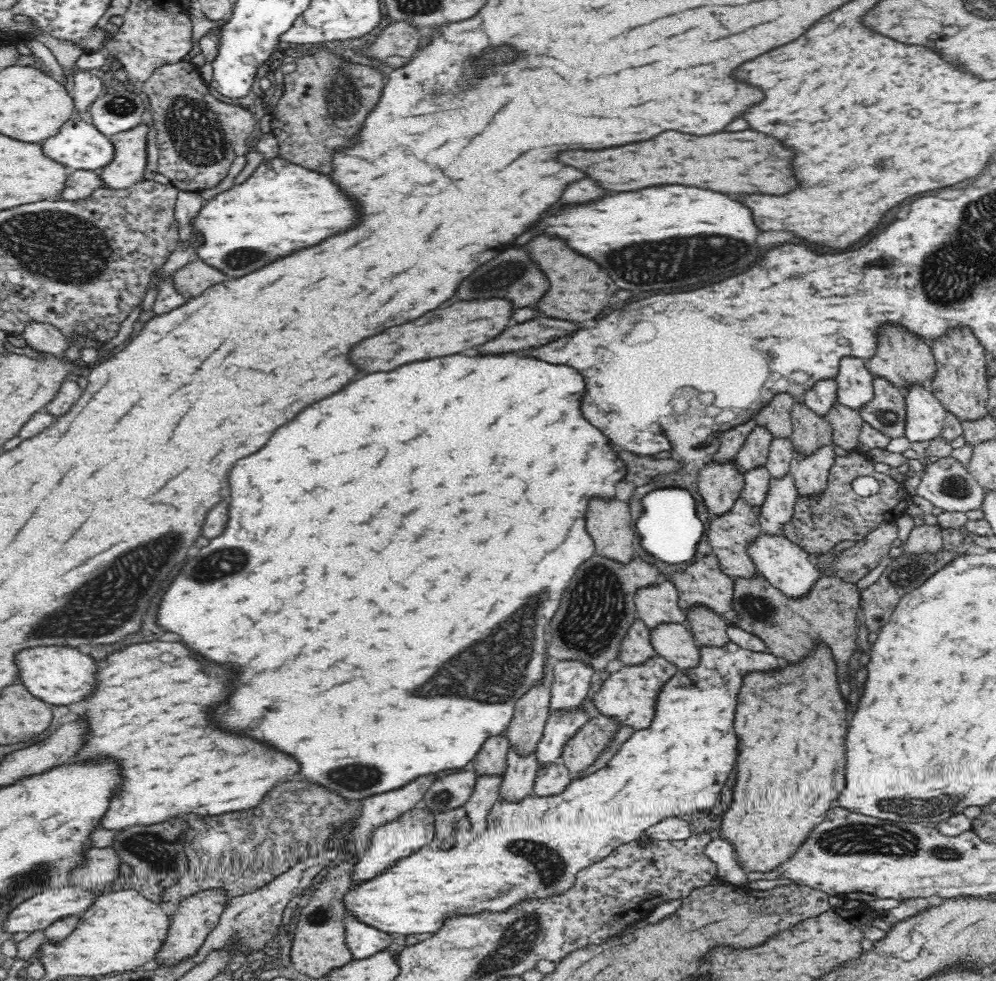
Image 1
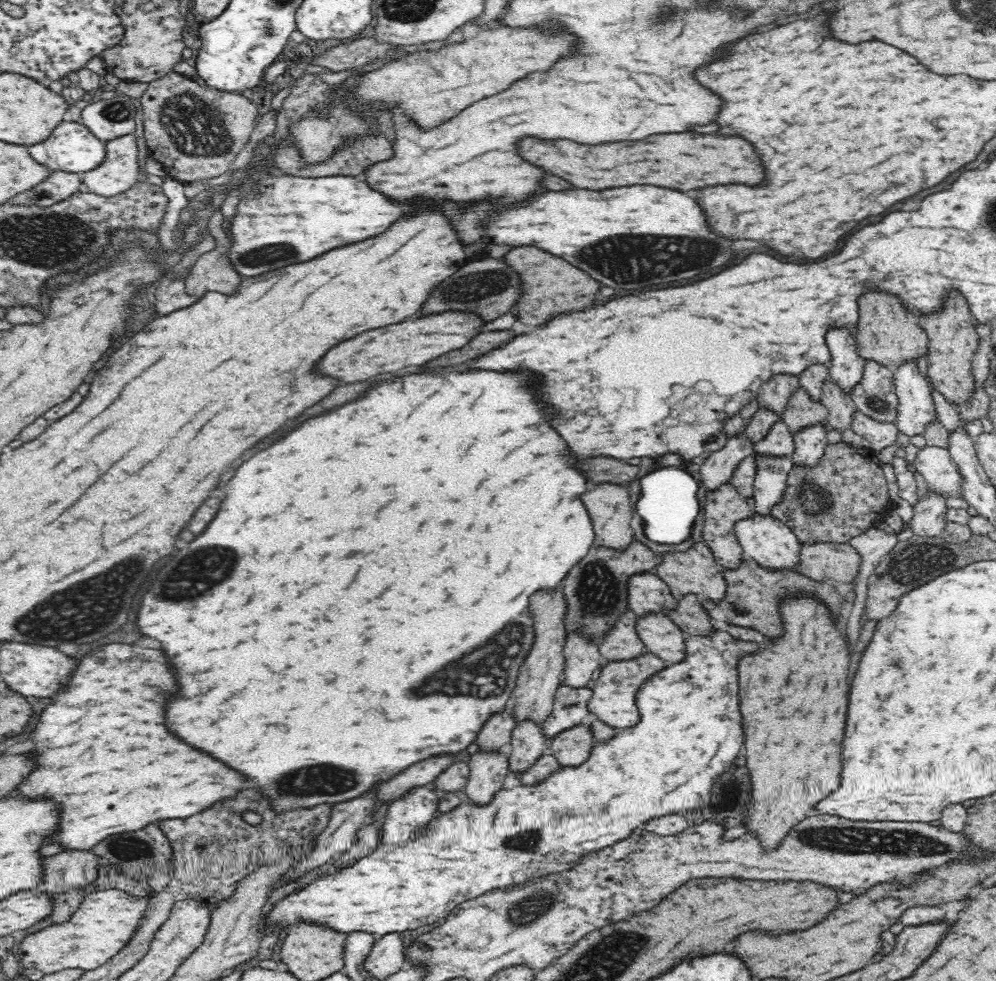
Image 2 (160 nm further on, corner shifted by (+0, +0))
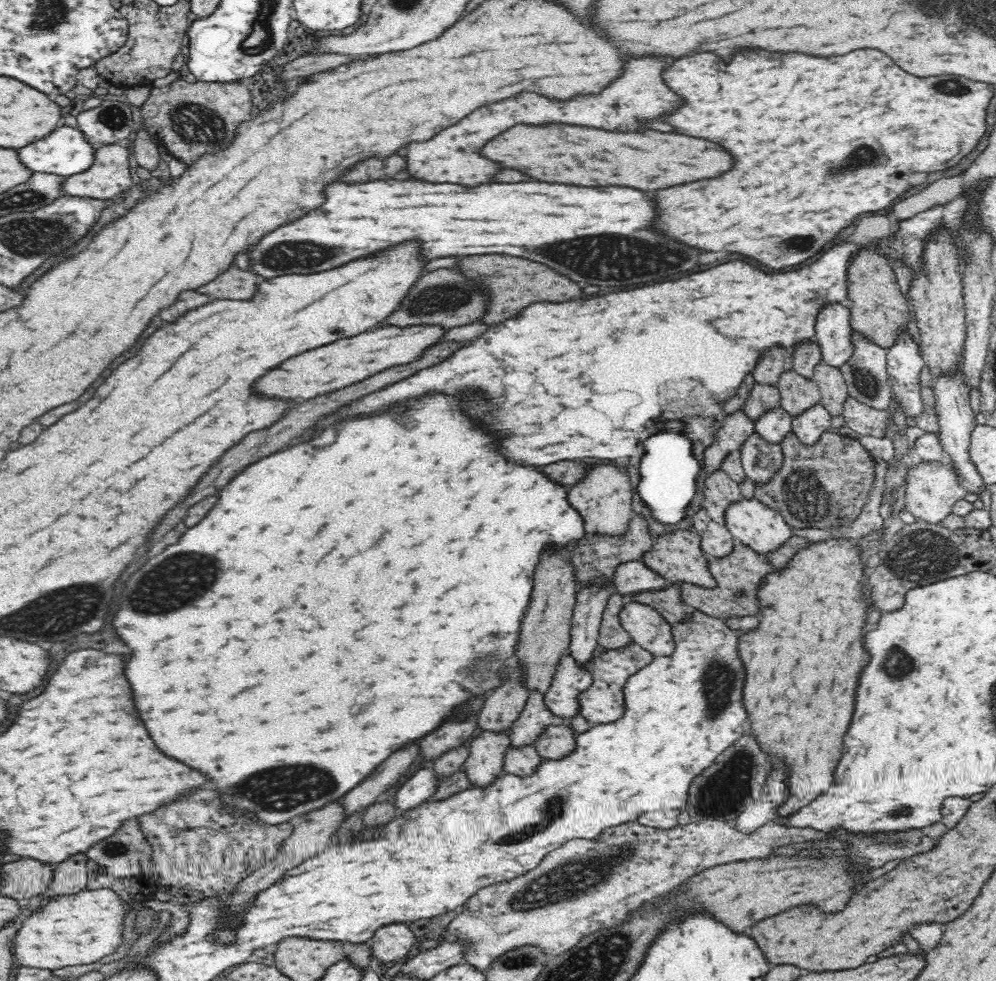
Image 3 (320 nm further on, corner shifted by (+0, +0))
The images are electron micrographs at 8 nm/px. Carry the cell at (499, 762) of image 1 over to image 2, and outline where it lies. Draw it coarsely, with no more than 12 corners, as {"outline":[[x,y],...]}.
{"outline":[[510,707],[478,732],[479,752],[500,752],[516,722]]}

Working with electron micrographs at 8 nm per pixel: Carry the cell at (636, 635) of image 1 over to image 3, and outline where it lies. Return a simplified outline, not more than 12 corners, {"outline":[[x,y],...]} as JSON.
{"outline":[[610,594],[599,626],[603,650],[624,650],[633,637],[622,626],[627,602]]}

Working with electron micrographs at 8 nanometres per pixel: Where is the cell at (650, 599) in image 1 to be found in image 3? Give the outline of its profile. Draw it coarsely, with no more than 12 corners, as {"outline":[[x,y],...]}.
{"outline":[[643,561],[620,564],[616,592],[634,598],[668,584]]}

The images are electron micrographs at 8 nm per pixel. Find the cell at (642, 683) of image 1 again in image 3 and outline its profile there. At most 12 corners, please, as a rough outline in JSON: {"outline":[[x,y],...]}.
{"outline":[[633,643],[595,656],[580,694],[591,724],[624,717],[624,686],[654,655]]}

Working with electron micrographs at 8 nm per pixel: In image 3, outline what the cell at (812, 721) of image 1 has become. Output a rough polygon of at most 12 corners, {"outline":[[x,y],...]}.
{"outline":[[860,547],[800,550],[738,652],[790,818],[834,786],[870,607]]}

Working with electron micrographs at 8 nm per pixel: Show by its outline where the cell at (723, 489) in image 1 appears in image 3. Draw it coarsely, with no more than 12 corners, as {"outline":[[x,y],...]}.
{"outline":[[743,410],[725,423],[704,452],[706,474],[721,470],[740,453],[755,424]]}

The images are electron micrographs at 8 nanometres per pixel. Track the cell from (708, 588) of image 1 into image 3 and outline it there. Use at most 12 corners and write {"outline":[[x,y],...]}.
{"outline":[[679,529],[642,560],[671,586],[716,590],[701,538]]}

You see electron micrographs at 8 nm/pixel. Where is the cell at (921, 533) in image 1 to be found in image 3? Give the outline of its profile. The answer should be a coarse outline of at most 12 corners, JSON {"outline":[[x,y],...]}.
{"outline":[[949,462],[908,471],[907,517],[941,526],[967,492]]}

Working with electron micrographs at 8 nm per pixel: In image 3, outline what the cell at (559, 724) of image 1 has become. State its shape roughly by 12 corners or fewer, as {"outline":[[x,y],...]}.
{"outline":[[569,654],[543,698],[557,723],[580,715],[593,682]]}

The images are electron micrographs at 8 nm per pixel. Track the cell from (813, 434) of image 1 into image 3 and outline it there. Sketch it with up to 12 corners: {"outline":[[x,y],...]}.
{"outline":[[782,372],[780,407],[792,418],[822,401],[816,382]]}

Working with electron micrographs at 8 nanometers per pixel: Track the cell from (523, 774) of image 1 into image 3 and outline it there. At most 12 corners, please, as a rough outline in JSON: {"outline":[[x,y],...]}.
{"outline":[[537,692],[507,732],[511,748],[534,747],[557,723]]}

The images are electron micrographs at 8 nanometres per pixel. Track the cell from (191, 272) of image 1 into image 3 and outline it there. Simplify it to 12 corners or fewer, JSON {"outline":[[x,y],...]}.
{"outline":[[230,264],[196,288],[212,298],[250,298],[258,276]]}

